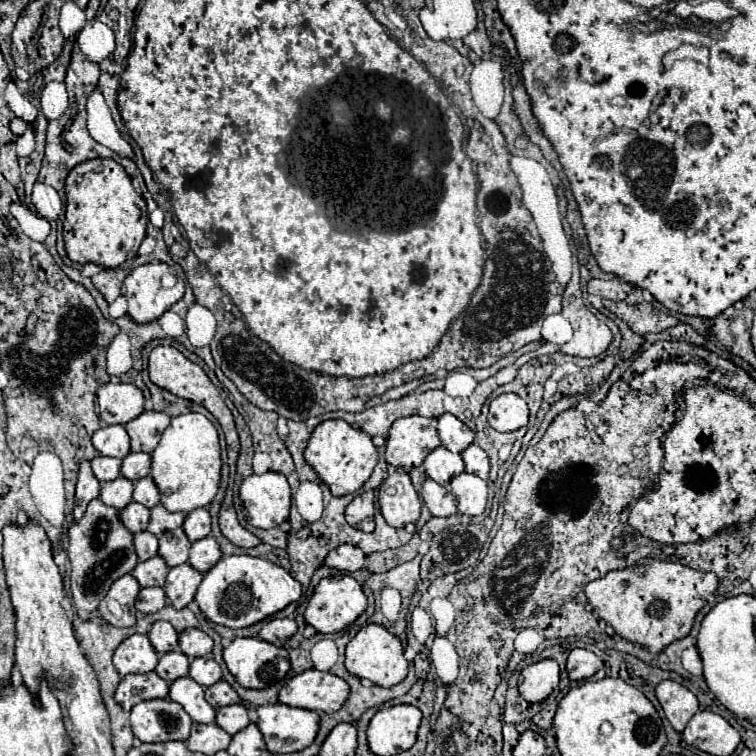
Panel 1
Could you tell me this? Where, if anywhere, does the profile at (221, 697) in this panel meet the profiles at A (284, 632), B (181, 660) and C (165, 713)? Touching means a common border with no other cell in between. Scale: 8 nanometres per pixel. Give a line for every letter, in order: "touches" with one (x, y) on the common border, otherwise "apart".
A: apart
B: apart
C: apart

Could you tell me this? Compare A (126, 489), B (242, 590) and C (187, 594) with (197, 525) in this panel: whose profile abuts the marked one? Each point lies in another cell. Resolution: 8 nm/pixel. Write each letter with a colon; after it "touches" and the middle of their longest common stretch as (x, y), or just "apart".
A: apart
B: apart
C: apart

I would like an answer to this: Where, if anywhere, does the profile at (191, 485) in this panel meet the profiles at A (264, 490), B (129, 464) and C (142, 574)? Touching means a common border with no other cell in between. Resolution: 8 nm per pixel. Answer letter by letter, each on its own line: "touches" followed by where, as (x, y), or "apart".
A: apart
B: touches (151, 463)
C: apart

